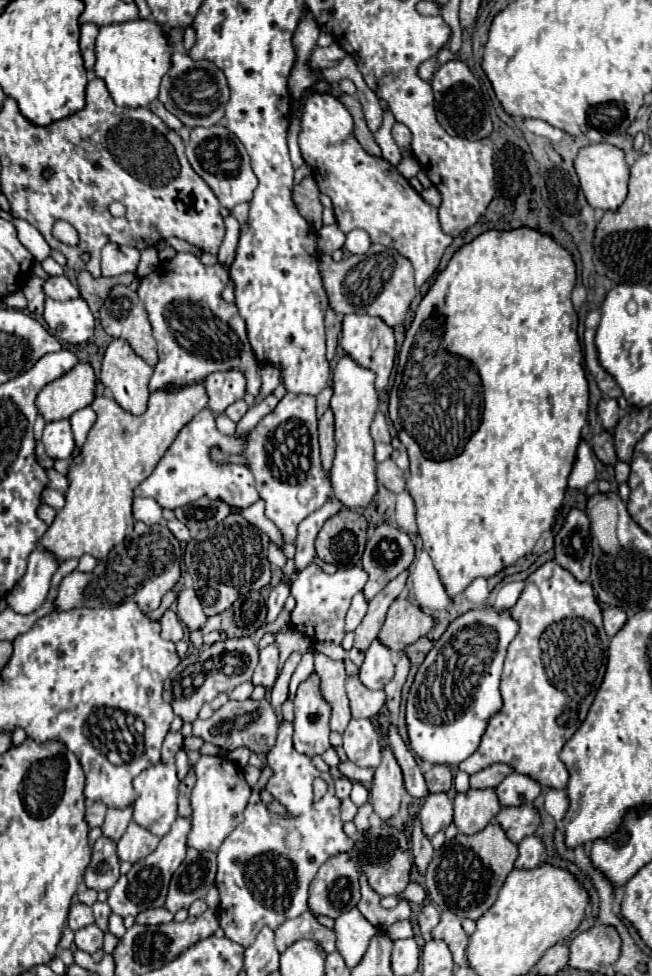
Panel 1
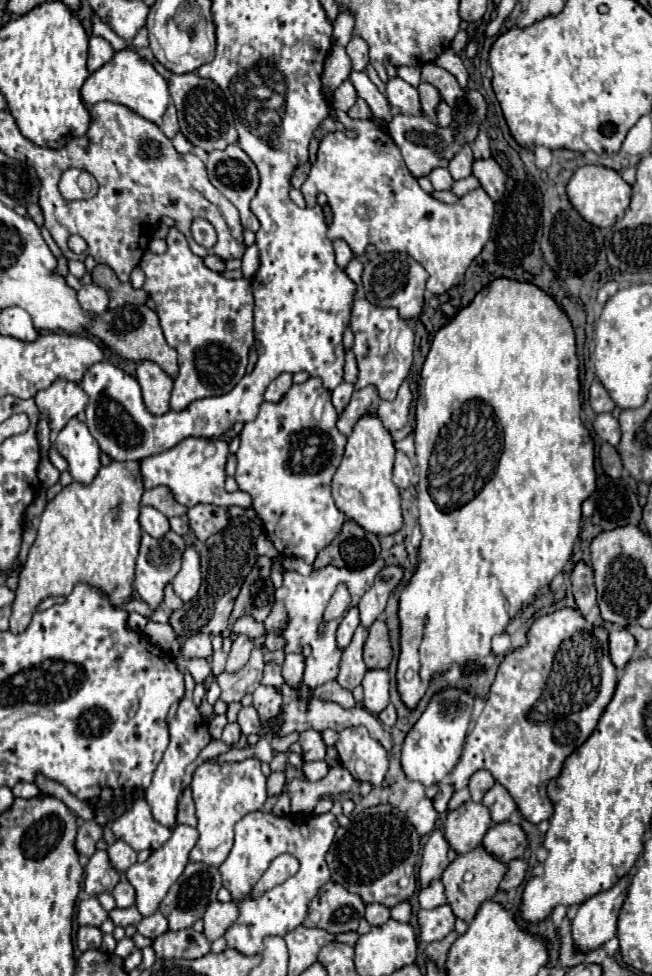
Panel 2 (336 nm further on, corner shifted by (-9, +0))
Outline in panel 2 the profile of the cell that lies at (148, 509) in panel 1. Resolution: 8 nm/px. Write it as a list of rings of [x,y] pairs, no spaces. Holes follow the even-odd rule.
[[[144,506],[140,510],[140,524],[142,524],[142,530],[148,532],[152,538],[162,538],[170,530],[168,518],[152,506]]]

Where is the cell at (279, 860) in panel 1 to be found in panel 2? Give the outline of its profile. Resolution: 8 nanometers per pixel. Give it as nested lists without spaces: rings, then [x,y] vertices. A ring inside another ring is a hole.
[[[252,812],[246,814],[234,826],[236,832],[234,848],[226,858],[226,862],[220,866],[222,886],[230,890],[232,898],[242,900],[244,896],[248,896],[252,886],[268,870],[270,862],[280,854],[292,854],[300,862],[300,870],[294,876],[290,876],[284,884],[268,890],[262,898],[242,902],[238,920],[224,934],[228,948],[234,948],[246,956],[262,954],[262,940],[266,936],[286,936],[290,930],[298,928],[304,922],[308,914],[308,904],[316,896],[316,890],[320,890],[320,886],[324,886],[330,880],[324,856],[334,840],[336,830],[338,822],[336,816],[332,814],[322,816],[312,814],[310,820],[306,820],[296,816],[274,816],[264,812]]]

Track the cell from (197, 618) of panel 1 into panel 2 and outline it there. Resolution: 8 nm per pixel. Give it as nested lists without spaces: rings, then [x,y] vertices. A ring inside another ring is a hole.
[[[188,544],[184,554],[182,554],[182,568],[180,572],[174,576],[172,584],[174,584],[174,592],[176,596],[180,596],[184,602],[192,600],[200,588],[202,582],[202,574],[200,574],[200,556],[194,548],[194,544]]]

